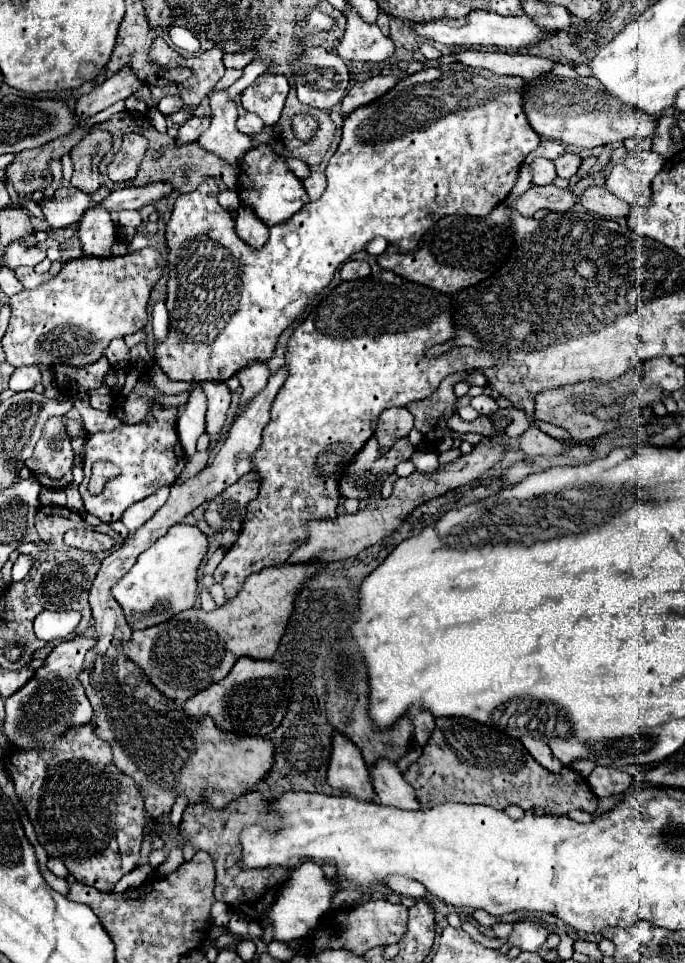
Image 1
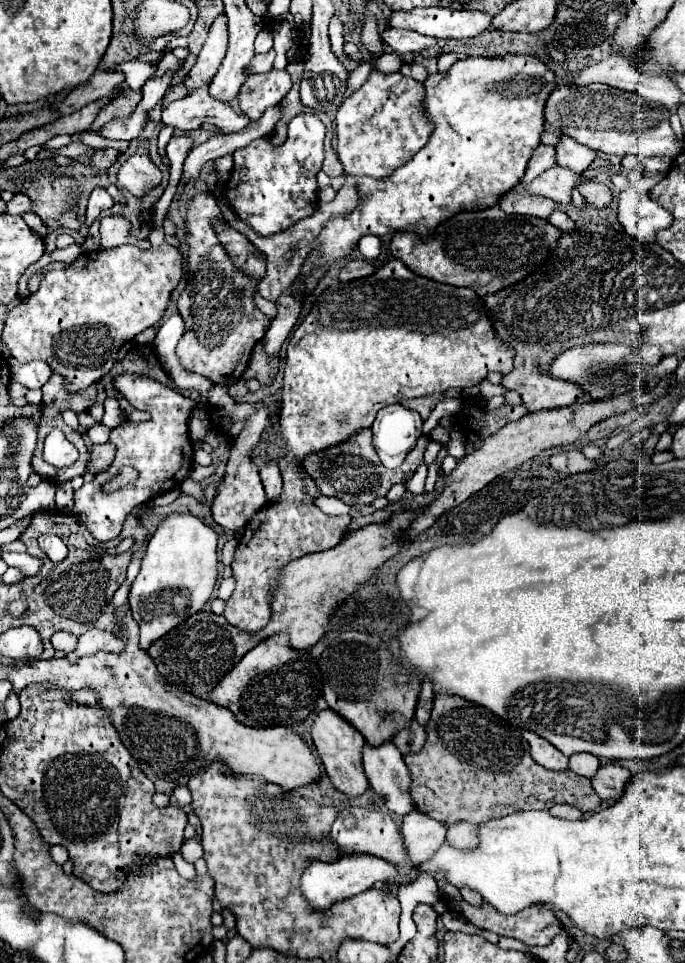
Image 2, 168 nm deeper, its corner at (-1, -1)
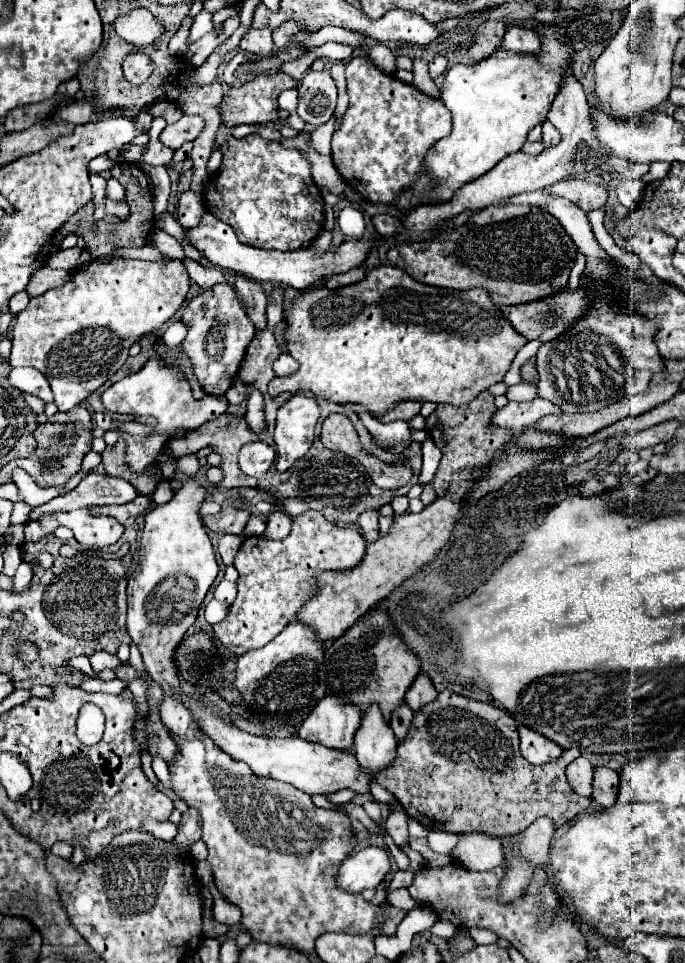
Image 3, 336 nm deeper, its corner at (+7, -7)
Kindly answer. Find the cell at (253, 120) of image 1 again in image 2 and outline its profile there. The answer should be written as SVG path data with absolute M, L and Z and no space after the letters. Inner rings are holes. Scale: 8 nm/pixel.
M198 89L184 99L172 101L162 109L162 123L182 131L194 131L204 123L220 127L224 133L234 133L246 129L250 119L242 113L236 113L230 105L216 101L208 95L208 89Z

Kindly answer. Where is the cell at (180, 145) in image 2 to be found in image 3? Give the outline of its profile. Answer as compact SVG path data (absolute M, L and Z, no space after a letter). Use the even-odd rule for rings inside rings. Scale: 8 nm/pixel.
M152 125L152 129L148 131L150 135L150 141L140 157L140 167L144 165L170 165L172 157L174 157L174 151L164 147L160 141L158 141L158 131L156 131L156 125Z

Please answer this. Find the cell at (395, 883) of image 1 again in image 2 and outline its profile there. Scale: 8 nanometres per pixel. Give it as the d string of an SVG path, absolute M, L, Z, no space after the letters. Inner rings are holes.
M340 857L336 863L314 861L300 877L300 891L312 911L328 911L336 901L350 899L362 891L368 891L374 883L390 883L398 879L398 871L388 861L376 861L374 857Z

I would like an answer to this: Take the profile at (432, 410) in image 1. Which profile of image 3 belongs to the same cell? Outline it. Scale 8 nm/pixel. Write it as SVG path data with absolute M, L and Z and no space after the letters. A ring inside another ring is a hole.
M404 401L404 403L398 403L388 415L382 415L380 421L382 423L390 423L390 421L410 421L414 415L420 413L420 403L418 401Z

